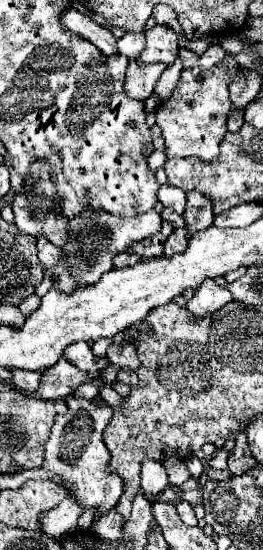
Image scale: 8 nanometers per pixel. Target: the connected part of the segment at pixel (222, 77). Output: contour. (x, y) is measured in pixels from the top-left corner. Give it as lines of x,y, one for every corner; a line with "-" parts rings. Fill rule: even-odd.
227,57
223,67
215,65
215,69
185,69
181,79
171,93
169,101
156,111
156,124
163,131
165,153
167,157
199,157
203,161
211,161
219,155
219,141
227,131
227,115
229,115
229,91
227,85
231,77
227,77
227,69
239,69
233,57

